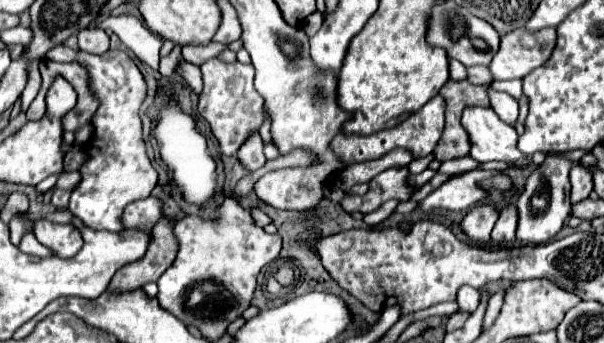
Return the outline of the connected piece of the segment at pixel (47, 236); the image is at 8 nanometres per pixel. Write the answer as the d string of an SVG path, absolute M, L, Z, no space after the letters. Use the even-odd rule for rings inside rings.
M39 218L33 224L33 232L41 244L53 248L53 252L61 258L75 256L83 246L81 232L73 224L55 224Z

